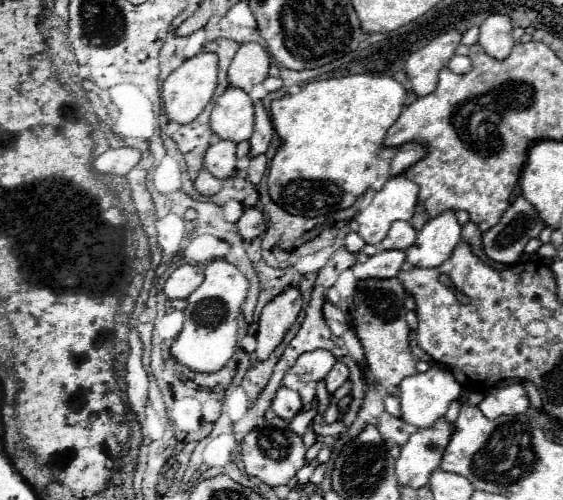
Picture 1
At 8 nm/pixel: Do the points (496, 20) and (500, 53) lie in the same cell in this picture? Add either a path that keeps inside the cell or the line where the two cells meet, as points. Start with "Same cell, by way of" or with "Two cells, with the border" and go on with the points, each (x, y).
Same cell, by way of (493, 39)

